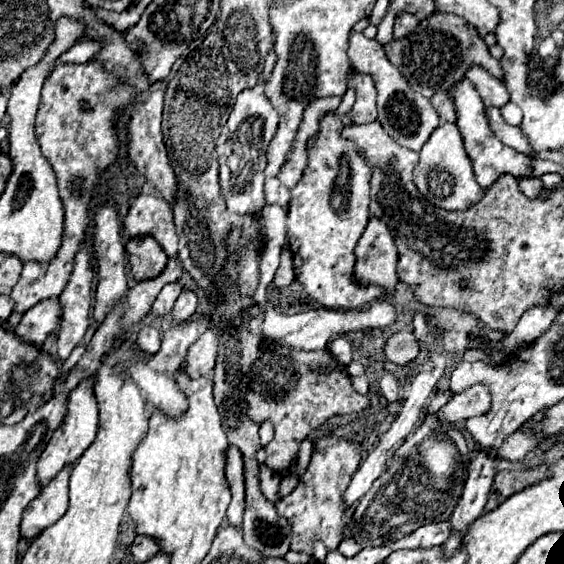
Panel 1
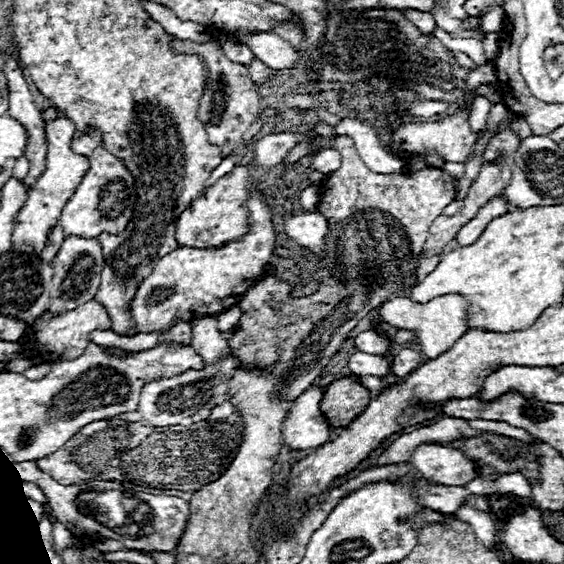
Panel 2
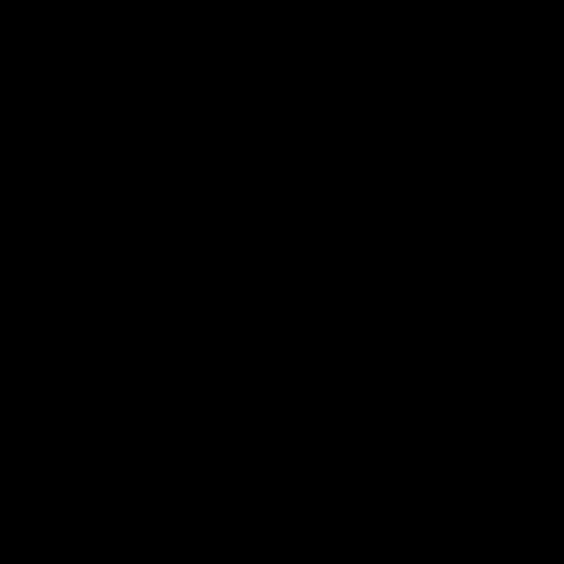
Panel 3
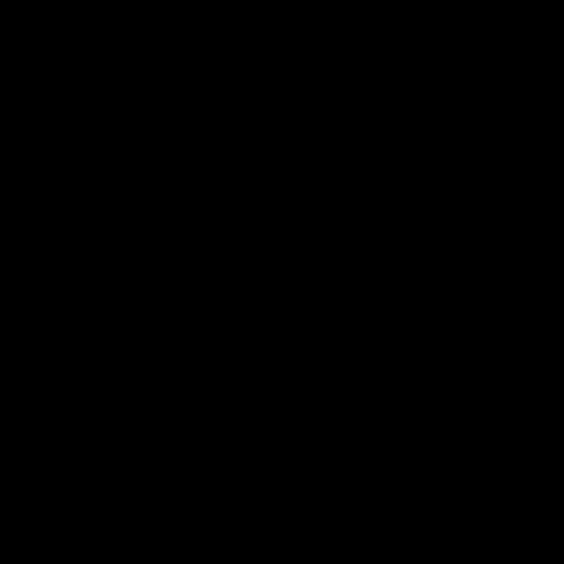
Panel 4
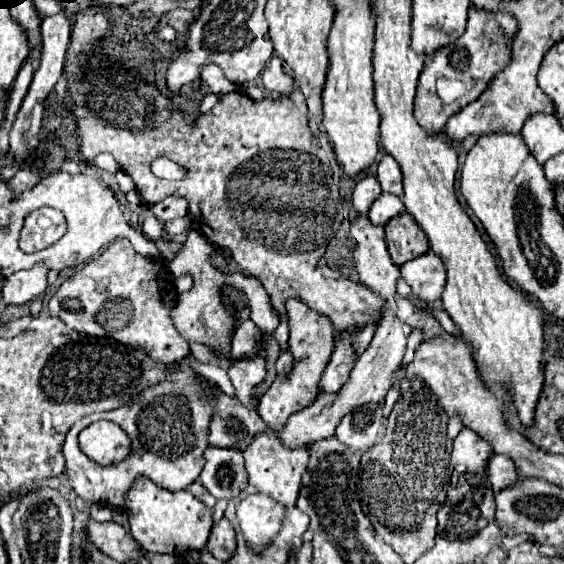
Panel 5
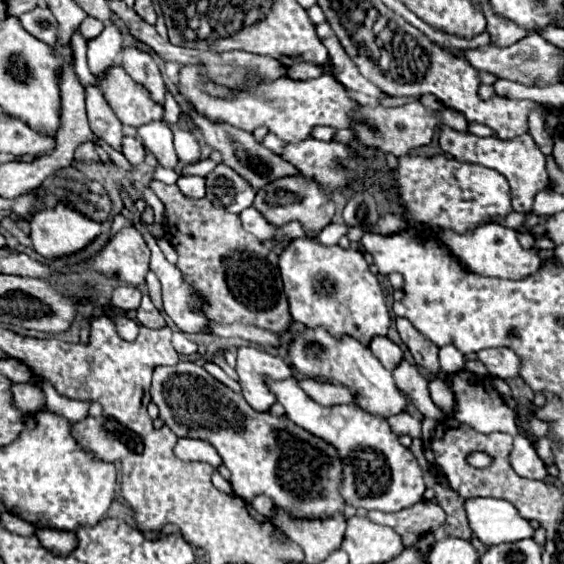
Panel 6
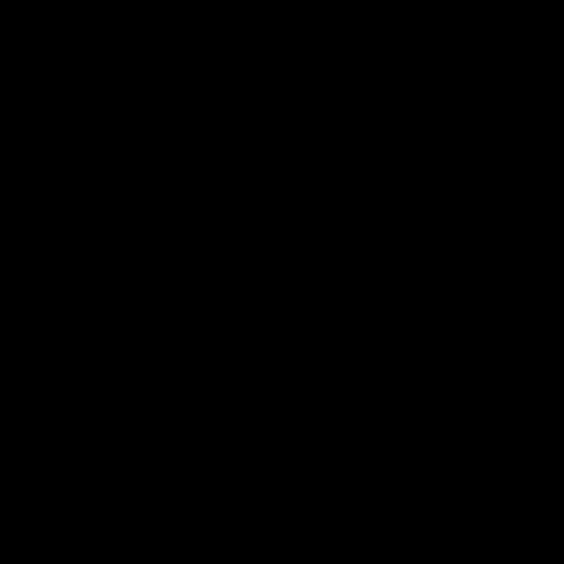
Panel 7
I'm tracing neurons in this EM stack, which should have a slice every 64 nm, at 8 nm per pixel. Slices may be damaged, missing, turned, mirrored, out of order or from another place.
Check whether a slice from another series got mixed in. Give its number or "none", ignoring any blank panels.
6

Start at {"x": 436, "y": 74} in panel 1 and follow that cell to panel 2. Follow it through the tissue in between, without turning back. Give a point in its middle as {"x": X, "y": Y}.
{"x": 24, "y": 287}

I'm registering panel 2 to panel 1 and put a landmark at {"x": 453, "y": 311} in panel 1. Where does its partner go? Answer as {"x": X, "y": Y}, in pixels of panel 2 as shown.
{"x": 211, "y": 120}

